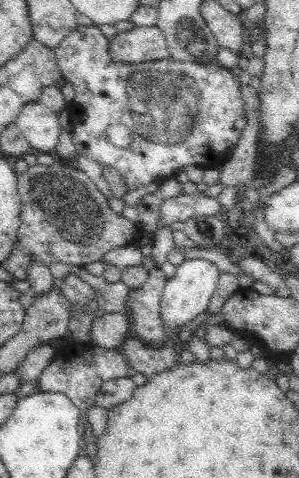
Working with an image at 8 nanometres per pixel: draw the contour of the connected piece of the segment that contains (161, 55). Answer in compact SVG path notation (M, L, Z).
M134 26L108 39L111 60L117 63L137 64L159 61L170 57L169 46L161 28Z

